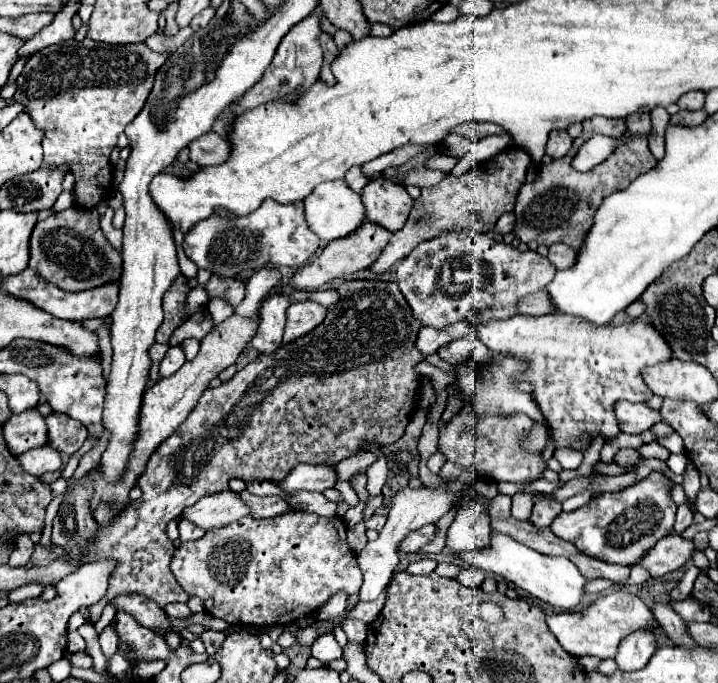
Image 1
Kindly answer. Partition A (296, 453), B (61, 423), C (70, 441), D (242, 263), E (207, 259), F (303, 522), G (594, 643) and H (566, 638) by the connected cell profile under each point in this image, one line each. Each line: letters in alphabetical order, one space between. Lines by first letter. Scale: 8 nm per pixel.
A
B C
D E
F
G H

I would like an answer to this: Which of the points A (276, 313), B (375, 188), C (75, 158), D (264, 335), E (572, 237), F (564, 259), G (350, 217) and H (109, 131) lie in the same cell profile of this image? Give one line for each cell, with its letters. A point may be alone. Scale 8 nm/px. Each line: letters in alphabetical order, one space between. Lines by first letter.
A D
B
C H
E
F
G

